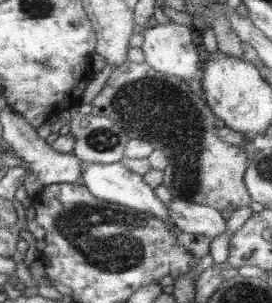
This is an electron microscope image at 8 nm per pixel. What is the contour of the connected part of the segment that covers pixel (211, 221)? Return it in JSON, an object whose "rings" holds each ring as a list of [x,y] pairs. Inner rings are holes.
{"rings":[[[173,197],[167,205],[167,216],[180,231],[199,236],[215,236],[225,231],[225,221],[220,211],[207,205],[191,203]]]}

